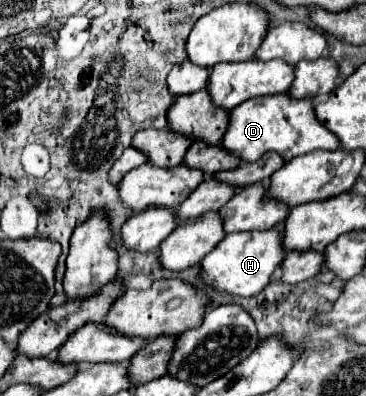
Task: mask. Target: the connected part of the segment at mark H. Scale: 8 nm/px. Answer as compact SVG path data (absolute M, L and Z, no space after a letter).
M280 230L226 234L224 240L216 244L200 262L200 282L214 288L220 294L254 296L270 282L270 276L282 264L282 258L284 248Z

